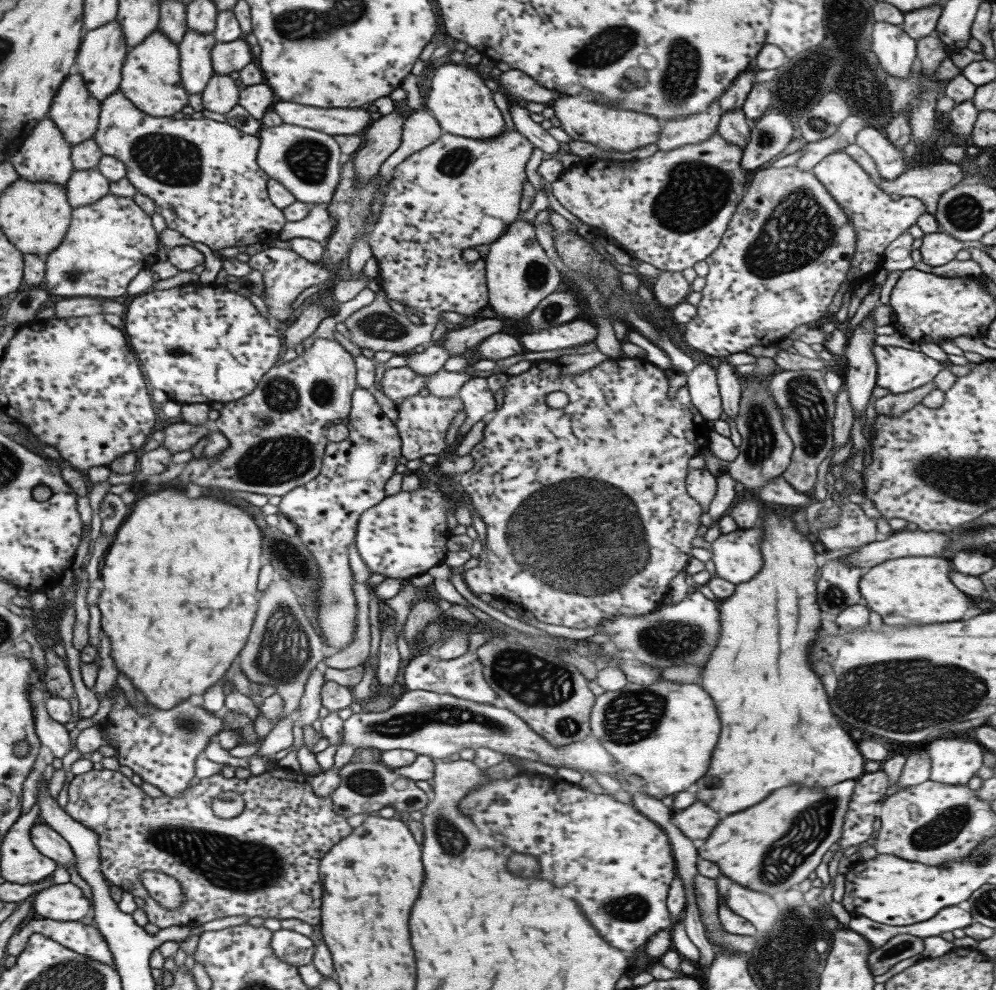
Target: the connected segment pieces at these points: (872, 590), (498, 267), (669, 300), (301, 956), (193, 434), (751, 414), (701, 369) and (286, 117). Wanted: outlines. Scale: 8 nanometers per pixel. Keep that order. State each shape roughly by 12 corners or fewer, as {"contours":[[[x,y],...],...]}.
{"contours":[[[948,556],[863,571],[858,593],[887,626],[961,620]],[[515,219],[484,259],[487,308],[526,317],[561,273]],[[660,270],[650,284],[659,305],[686,300],[690,284],[680,272]],[[280,928],[270,942],[275,957],[298,967],[312,962],[310,937]],[[176,422],[162,429],[171,454],[190,448],[209,430]],[[761,389],[740,391],[738,455],[724,473],[745,489],[782,476],[792,440]],[[699,364],[686,374],[691,406],[708,422],[722,412],[717,372]],[[276,100],[285,124],[331,137],[361,135],[371,121],[357,108],[307,108]]]}

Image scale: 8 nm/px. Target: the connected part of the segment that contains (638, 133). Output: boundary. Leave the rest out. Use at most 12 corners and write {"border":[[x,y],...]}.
{"border":[[585,93],[551,107],[573,141],[629,152],[657,142],[654,116]]}

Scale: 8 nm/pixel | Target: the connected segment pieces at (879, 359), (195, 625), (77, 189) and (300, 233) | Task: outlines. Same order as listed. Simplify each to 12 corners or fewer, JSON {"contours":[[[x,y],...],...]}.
{"contours":[[[871,347],[876,386],[905,394],[941,371],[959,378],[975,363],[943,366],[910,349]],[[139,498],[100,630],[159,710],[221,681],[255,614],[241,508]],[[96,168],[74,171],[66,184],[77,208],[99,200],[109,183]],[[311,204],[301,220],[286,222],[277,238],[305,237],[323,244],[334,226],[326,210]]]}

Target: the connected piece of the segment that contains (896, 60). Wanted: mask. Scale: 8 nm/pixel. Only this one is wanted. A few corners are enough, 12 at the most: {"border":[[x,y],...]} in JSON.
{"border":[[873,24],[871,52],[887,75],[913,70],[916,42],[901,28]]}

